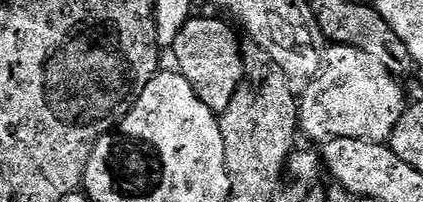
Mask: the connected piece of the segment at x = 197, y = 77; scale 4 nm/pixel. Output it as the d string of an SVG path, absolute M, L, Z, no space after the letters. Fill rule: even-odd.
M188 18L179 30L173 47L178 73L189 80L193 92L197 92L200 103L214 112L222 112L229 108L229 100L233 100L233 92L237 92L237 84L243 82L243 50L235 39L235 34L219 18Z

